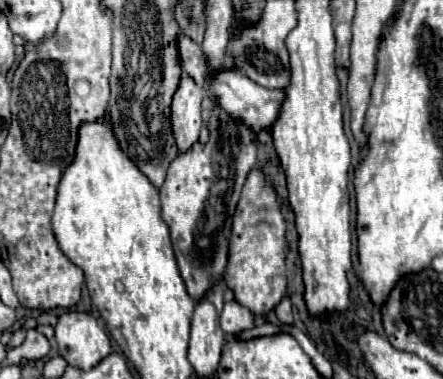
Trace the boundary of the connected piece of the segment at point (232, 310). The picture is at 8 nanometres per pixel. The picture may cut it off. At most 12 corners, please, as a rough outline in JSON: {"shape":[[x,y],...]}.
{"shape":[[225,302],[221,328],[239,334],[255,326],[255,314],[239,302]]}

